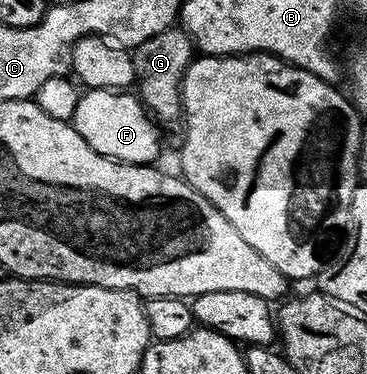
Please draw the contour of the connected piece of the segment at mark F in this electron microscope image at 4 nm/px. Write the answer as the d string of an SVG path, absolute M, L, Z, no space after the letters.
M92 88L83 91L78 98L76 114L72 121L74 129L100 154L123 164L153 165L158 156L160 128L146 111L146 105L137 95L126 90L114 91L109 88Z

